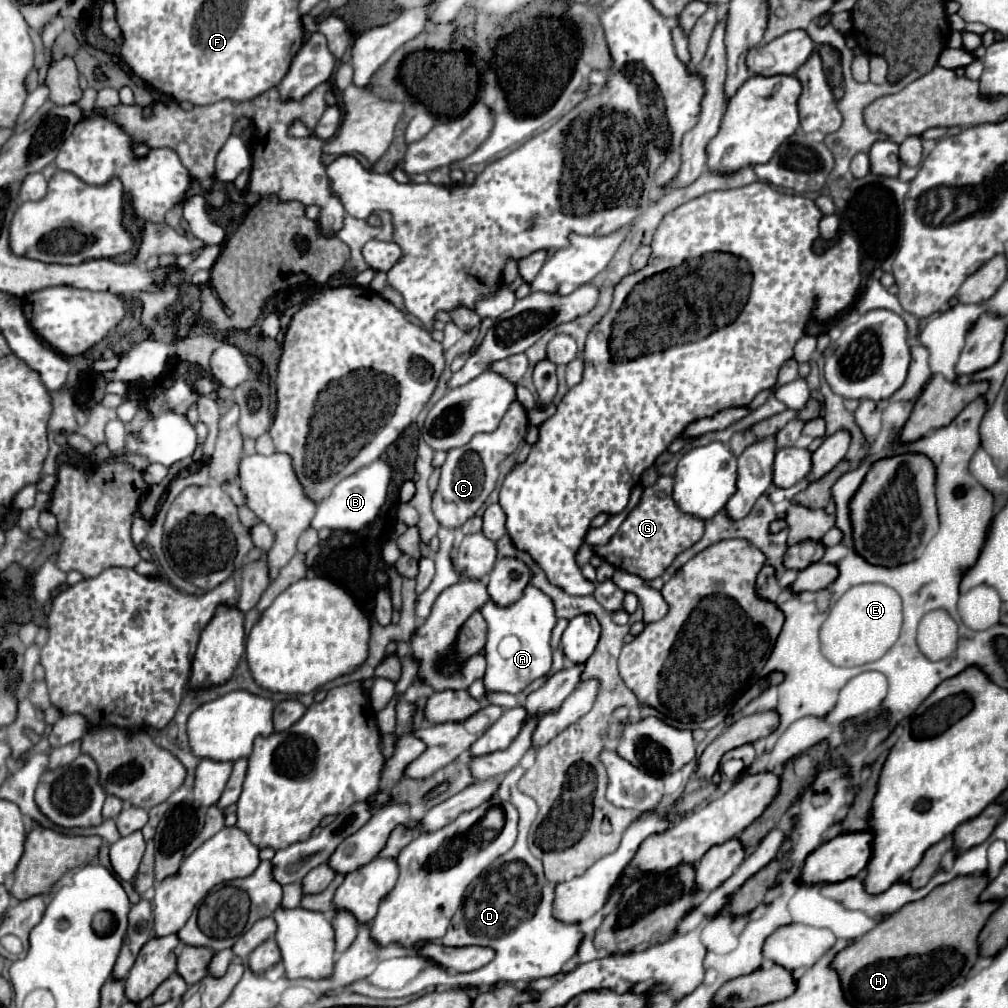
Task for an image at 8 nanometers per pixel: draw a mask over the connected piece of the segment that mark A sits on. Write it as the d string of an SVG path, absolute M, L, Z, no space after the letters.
M527 585L523 591L523 597L509 607L497 607L493 601L487 601L481 607L481 615L487 621L489 633L487 633L487 645L485 645L485 657L487 657L487 671L483 677L483 685L487 695L489 693L519 693L523 691L531 681L541 679L551 669L551 629L557 621L555 609L551 599L535 589L533 585Z

